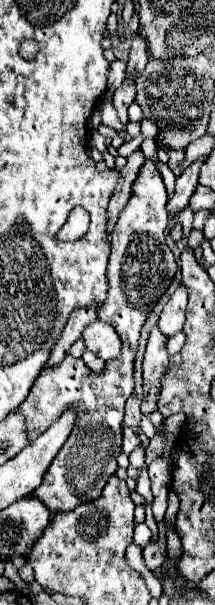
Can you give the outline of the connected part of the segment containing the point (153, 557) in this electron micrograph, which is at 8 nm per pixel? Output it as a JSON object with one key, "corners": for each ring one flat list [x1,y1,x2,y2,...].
{"corners":[[163,526,159,528,157,538,151,540,143,548,143,558,145,558,145,564,151,570,159,570,165,564,165,558,167,558,167,538,165,538,165,528]]}

